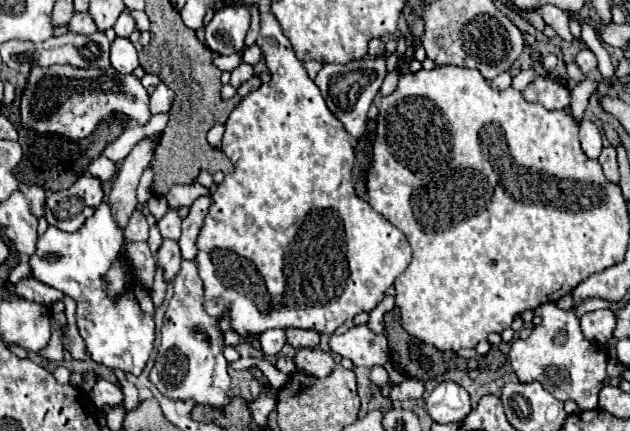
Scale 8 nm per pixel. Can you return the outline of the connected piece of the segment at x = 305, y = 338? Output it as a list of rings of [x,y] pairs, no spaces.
[[[288,328],[286,330],[286,340],[294,348],[316,348],[320,342],[320,334],[314,330],[298,330],[298,328]]]

